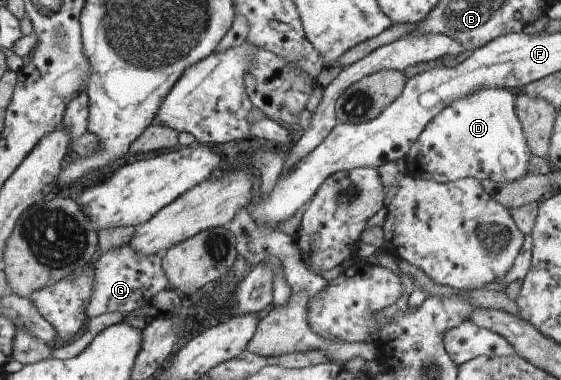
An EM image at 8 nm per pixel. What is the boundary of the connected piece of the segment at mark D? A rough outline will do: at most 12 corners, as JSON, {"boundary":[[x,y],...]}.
{"boundary":[[507,88],[455,99],[404,158],[409,176],[503,183],[531,151]]}

